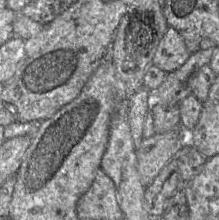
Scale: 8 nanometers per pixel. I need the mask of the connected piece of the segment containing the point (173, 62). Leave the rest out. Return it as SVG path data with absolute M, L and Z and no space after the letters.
M169 26L159 40L152 64L170 73L180 68L190 55L183 37L175 28Z

